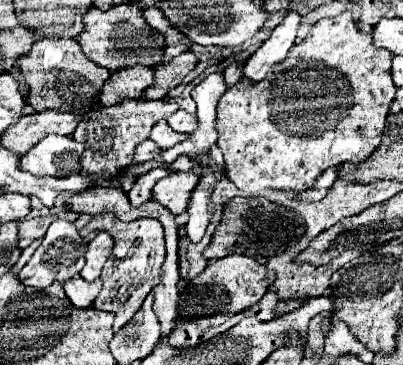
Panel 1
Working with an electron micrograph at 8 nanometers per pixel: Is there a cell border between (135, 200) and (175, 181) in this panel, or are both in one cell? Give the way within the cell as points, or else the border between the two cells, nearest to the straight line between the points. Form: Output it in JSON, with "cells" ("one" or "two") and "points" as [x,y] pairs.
{"cells":"two","points":[[153,199],[154,186],[160,180],[162,180],[162,178],[165,178],[169,174],[169,171]]}

